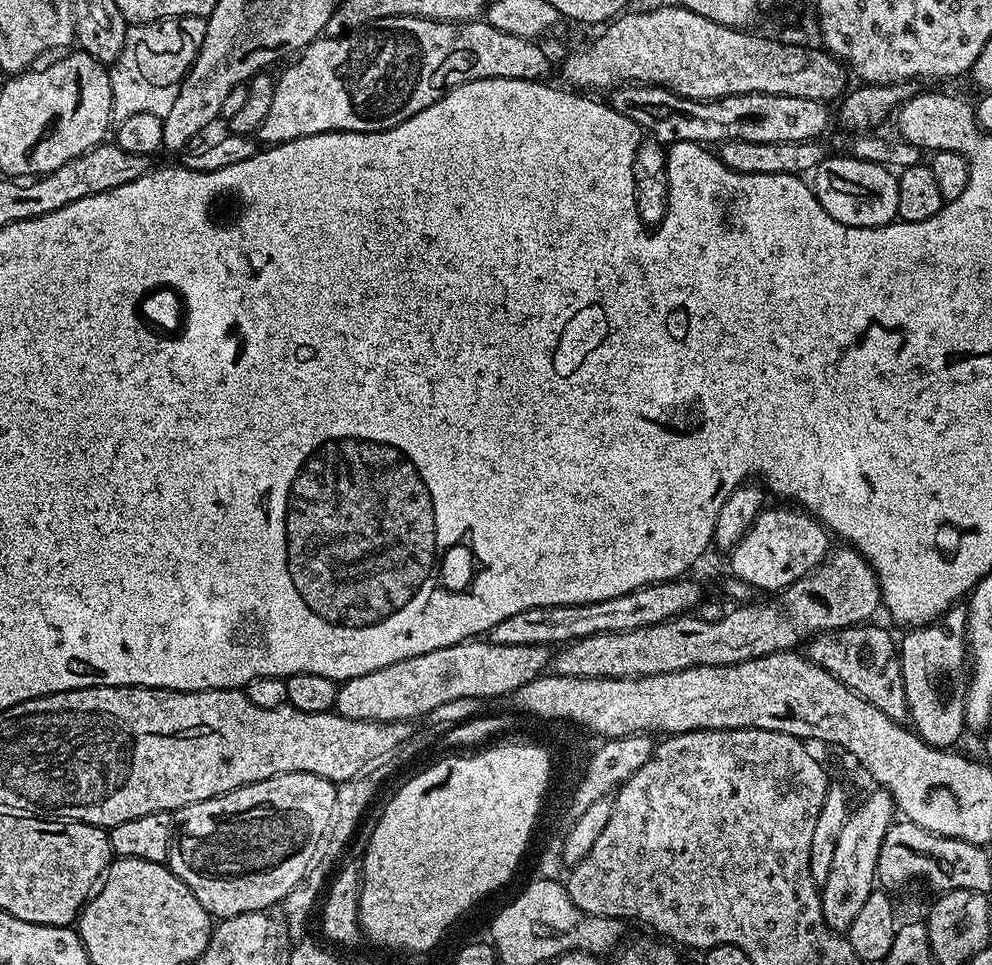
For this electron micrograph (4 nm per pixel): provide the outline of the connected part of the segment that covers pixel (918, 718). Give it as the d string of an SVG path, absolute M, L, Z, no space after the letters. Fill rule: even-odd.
M963 607L949 608L940 619L933 624L925 624L922 628L905 631L904 637L899 637L898 651L900 654L900 669L906 686L906 702L910 715L910 724L916 735L922 737L932 748L945 750L956 746L960 735L965 735L964 715L966 714L966 694L970 679L970 657L966 639L968 614Z

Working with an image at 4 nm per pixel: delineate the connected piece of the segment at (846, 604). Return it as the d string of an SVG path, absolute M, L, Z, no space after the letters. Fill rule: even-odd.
M851 546L833 547L828 557L817 566L812 575L804 576L785 588L777 604L765 608L755 608L748 604L745 608L725 611L720 621L705 620L700 614L675 616L672 620L658 622L654 626L642 626L629 632L594 634L590 638L574 640L563 645L554 656L554 672L558 676L577 676L578 678L626 678L627 676L653 676L663 672L681 672L698 666L722 666L741 664L754 658L769 656L771 652L796 650L813 636L822 632L835 632L837 628L854 628L873 619L876 611L881 611L880 583L868 561Z

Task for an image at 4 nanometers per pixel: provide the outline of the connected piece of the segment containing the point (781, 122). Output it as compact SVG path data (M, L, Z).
M629 82L607 93L607 103L618 114L633 120L645 133L648 132L664 146L678 142L694 142L705 146L719 146L725 140L746 142L802 142L819 141L828 128L828 112L823 103L797 96L775 96L751 92L737 96L723 96L721 100L691 100L674 94L668 88L655 84Z

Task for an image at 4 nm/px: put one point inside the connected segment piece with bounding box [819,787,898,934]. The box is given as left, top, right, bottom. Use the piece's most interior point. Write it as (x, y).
(852, 877)

